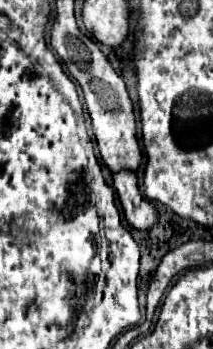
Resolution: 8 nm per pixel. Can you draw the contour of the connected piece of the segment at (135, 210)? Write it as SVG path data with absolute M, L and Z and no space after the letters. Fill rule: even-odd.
M131 171L115 173L113 175L113 187L119 195L125 219L133 229L147 231L159 223L157 207L141 195L139 185L137 185L137 177Z

